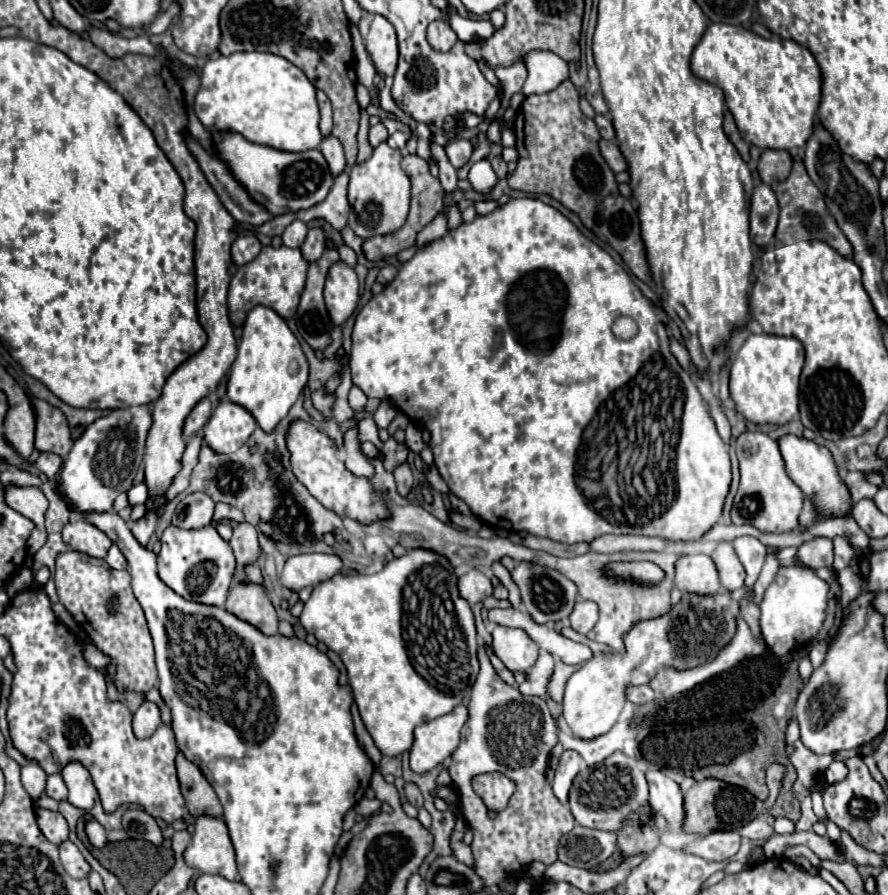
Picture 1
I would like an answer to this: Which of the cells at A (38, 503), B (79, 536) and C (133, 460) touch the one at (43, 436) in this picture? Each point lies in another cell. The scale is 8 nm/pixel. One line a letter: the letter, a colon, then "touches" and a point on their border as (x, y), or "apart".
A: apart
B: apart
C: touches (70, 448)

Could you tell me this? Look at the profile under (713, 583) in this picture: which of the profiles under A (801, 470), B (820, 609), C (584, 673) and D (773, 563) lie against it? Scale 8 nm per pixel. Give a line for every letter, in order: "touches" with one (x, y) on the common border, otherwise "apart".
A: apart
B: apart
C: touches (701, 593)
D: apart

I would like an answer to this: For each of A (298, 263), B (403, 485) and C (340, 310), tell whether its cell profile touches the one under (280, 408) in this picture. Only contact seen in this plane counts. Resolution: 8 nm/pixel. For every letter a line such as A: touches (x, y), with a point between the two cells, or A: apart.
A: touches (268, 307)
B: apart
C: apart

